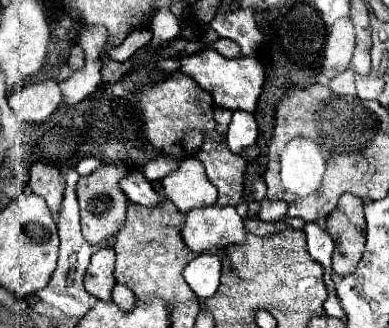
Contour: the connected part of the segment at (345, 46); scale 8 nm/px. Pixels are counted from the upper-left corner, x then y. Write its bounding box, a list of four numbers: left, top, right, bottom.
[322,17,356,79]

